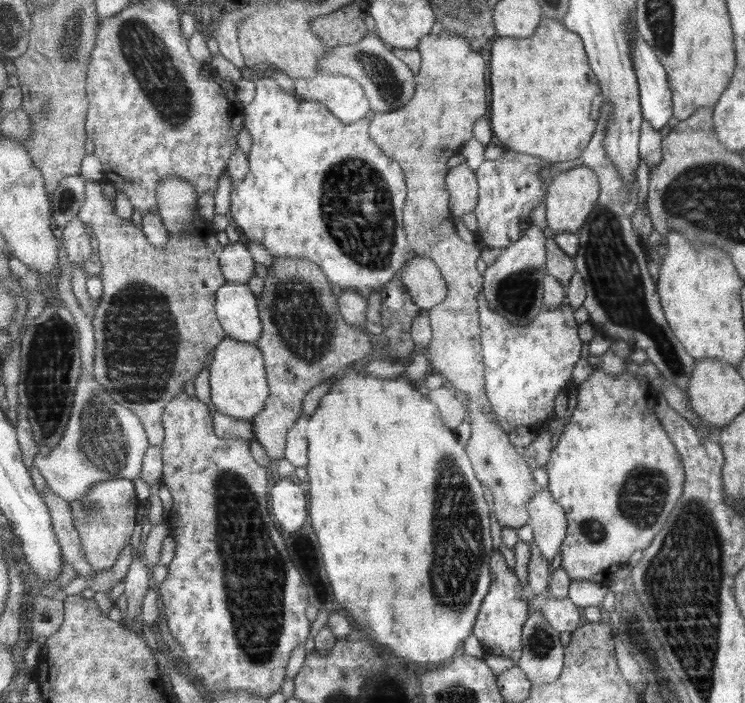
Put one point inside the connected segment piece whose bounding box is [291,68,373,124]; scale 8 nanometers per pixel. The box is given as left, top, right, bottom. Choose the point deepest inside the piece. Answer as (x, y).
(347, 100)

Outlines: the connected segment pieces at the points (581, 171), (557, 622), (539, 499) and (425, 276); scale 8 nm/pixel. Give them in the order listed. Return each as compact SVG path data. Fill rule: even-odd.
M576 165L568 170L553 174L552 181L548 186L548 195L545 200L547 209L548 226L555 234L569 232L577 234L585 224L591 209L598 200L597 175L585 165Z
M546 594L536 597L530 604L530 610L536 610L539 607L542 613L548 618L548 621L554 627L563 632L573 632L579 624L579 610L566 597L563 599L546 598Z
M541 488L530 502L533 540L543 556L551 561L561 553L566 536L566 515L549 488Z
M416 255L407 266L404 266L400 275L412 296L412 301L419 305L421 310L429 311L445 302L448 286L438 263L431 257Z

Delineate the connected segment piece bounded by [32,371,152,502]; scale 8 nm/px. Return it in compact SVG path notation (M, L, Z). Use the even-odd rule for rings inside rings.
M83 371L81 380L76 386L73 416L71 416L71 422L68 422L64 437L46 457L35 454L32 464L36 466L46 485L53 492L71 502L85 498L90 488L97 483L123 478L134 481L141 476L143 458L151 446L152 443L149 442L146 428L139 416L130 408L115 402L109 391L103 388L103 384L95 380L93 372Z

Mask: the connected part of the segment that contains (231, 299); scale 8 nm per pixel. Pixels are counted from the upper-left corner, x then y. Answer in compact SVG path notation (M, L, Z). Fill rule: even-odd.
M227 281L217 291L216 310L226 336L249 344L262 340L263 322L258 299L247 284Z

